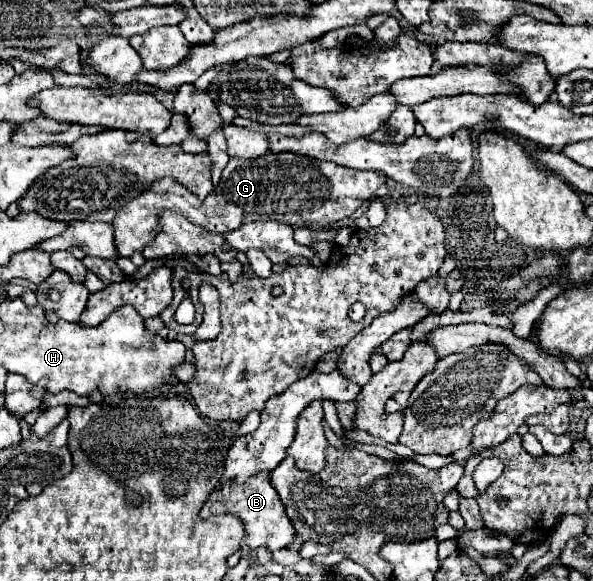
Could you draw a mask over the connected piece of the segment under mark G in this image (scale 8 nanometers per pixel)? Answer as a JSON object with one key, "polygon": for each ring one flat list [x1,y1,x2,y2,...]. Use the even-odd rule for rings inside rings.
{"polygon":[[269,152,253,160,231,158,221,174,219,186,215,186,215,190,203,202,187,188,175,184,171,178,163,178,127,202,127,206,121,206,113,220,115,248,119,256,131,256,135,250,143,250,155,238,155,230,159,228,159,214,163,210,179,212,191,224,207,228,219,236,239,228,243,222,265,218,291,226,307,226,307,222,331,226,353,216,353,212,385,184,385,178,387,176,383,172,359,172,353,168,337,166,333,162,313,160,287,152]]}

